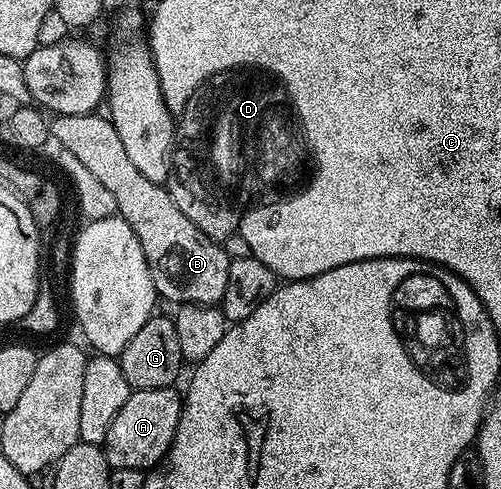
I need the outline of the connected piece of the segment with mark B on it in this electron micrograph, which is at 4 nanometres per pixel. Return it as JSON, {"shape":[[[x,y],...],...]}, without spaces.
{"shape":[[[102,112],[81,115],[55,115],[50,118],[51,137],[62,152],[73,155],[77,163],[89,170],[89,175],[112,193],[118,216],[133,227],[145,251],[145,263],[151,272],[156,294],[180,305],[219,305],[225,295],[225,283],[229,279],[231,258],[220,242],[209,239],[193,219],[182,213],[173,203],[163,185],[153,183],[133,167],[125,147],[121,147],[121,135]]]}

